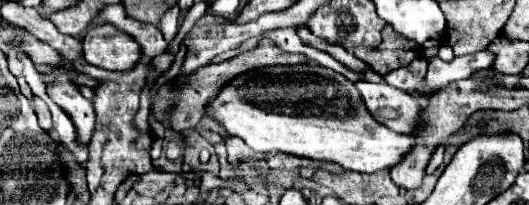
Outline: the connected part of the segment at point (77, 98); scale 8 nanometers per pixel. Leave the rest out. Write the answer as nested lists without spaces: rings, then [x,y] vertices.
[[[50,69],[42,73],[42,79],[48,87],[48,95],[56,101],[56,105],[76,123],[76,141],[86,147],[94,135],[96,113],[90,99],[80,93],[80,87],[62,71]]]

